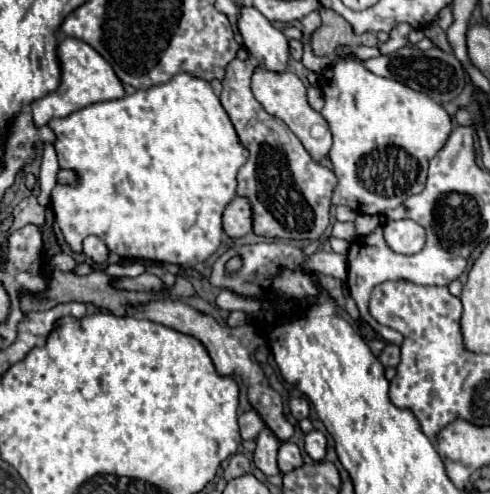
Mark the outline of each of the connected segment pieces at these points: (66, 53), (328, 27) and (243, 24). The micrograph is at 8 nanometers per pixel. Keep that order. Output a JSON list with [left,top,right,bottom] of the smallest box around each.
[[30,37,126,127],[312,7,378,57],[238,5,288,69]]

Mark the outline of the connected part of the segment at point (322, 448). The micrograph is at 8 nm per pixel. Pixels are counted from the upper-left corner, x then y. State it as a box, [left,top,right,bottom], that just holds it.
[304,431,326,461]

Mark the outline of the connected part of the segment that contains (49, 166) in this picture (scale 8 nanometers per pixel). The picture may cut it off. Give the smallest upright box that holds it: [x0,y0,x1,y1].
[38,143,58,207]

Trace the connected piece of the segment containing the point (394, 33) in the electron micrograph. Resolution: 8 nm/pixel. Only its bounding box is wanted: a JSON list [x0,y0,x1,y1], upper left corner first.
[378,23,412,55]

